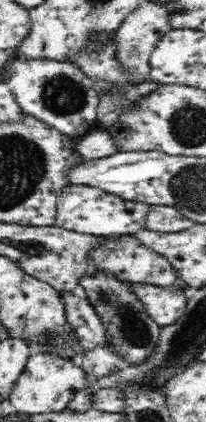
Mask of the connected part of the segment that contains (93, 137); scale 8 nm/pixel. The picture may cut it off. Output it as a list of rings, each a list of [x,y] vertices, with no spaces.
[[[103,128],[93,129],[82,135],[73,145],[73,153],[77,153],[82,162],[92,159],[106,159],[106,157],[112,157],[118,152],[111,136]]]

